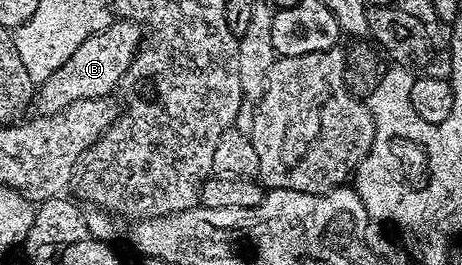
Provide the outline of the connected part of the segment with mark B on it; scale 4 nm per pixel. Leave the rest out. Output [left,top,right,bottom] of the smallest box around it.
[32,19,143,115]

